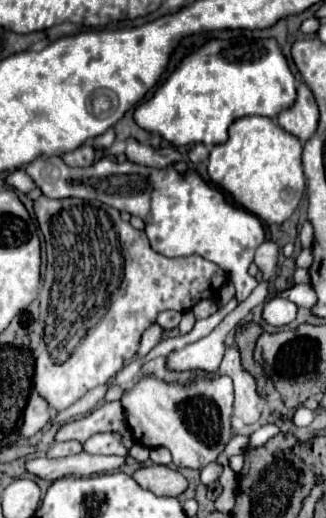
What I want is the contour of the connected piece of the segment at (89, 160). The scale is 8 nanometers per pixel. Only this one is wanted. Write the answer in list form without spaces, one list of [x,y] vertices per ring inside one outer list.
[[[85,143],[85,145],[77,147],[75,151],[65,153],[65,155],[63,155],[63,161],[65,161],[65,165],[69,165],[69,167],[89,167],[89,165],[93,165],[93,161],[95,161],[95,151],[93,151],[91,145]]]

